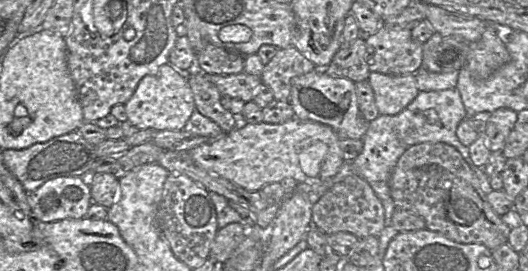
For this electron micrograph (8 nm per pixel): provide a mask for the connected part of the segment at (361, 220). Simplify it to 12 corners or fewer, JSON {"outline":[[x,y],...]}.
{"outline":[[353,174],[312,207],[326,235],[379,237],[384,207]]}

